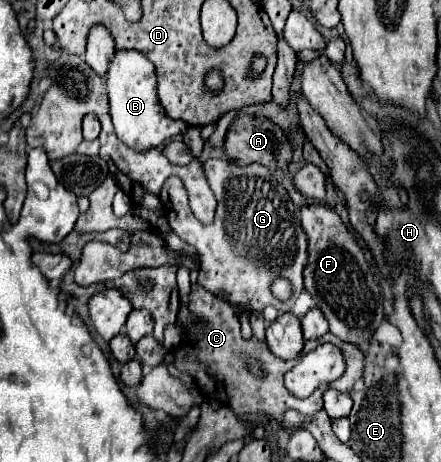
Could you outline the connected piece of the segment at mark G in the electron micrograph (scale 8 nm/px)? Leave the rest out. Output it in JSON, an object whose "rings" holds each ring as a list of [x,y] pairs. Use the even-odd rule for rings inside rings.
{"rings":[[[214,158],[204,162],[206,178],[218,198],[216,218],[212,224],[200,224],[190,210],[184,184],[172,177],[162,186],[160,202],[174,232],[200,254],[198,282],[212,294],[228,292],[232,304],[248,304],[252,312],[262,312],[264,306],[276,304],[280,312],[290,312],[300,290],[304,288],[302,270],[306,266],[308,238],[298,220],[298,208],[276,176],[262,164],[240,168],[230,160]],[[286,278],[292,284],[292,296],[280,302],[272,296],[272,280]]]}

